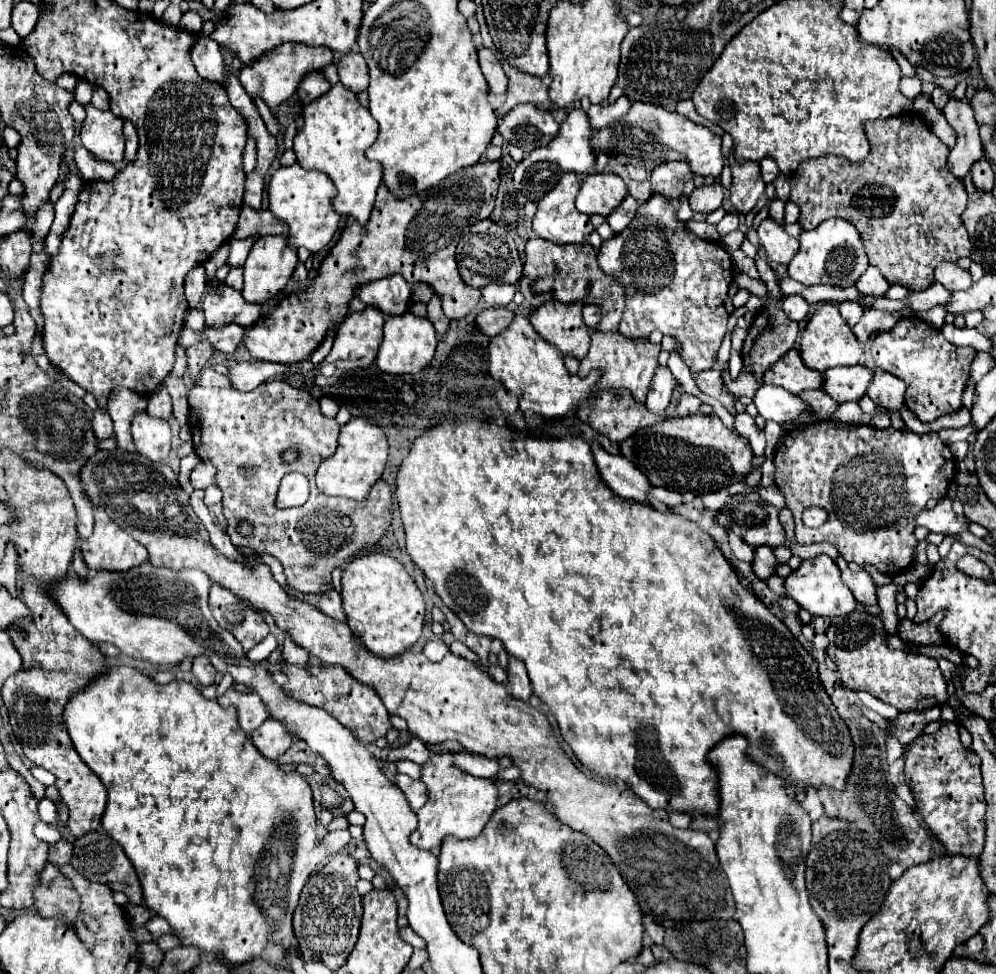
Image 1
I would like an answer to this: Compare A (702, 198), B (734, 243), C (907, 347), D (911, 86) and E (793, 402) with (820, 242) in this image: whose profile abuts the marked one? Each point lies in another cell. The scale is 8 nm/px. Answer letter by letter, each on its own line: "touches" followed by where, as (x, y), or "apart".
A: apart
B: apart
C: apart
D: apart
E: apart

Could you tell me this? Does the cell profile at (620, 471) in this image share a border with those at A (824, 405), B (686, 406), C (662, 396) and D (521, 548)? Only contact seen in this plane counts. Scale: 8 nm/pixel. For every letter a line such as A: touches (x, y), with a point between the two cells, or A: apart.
A: apart
B: apart
C: apart
D: touches (606, 485)

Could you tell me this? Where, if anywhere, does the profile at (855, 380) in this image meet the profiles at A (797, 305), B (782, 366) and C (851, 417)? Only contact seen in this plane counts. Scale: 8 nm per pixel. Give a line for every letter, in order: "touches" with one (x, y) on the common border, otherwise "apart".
A: apart
B: touches (823, 380)
C: touches (848, 401)

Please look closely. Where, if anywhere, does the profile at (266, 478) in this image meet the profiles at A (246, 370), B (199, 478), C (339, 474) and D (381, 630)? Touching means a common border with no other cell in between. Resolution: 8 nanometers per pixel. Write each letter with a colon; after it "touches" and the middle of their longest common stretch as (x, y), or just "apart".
A: touches (252, 389)
B: touches (213, 467)
C: touches (338, 496)
D: touches (356, 556)

